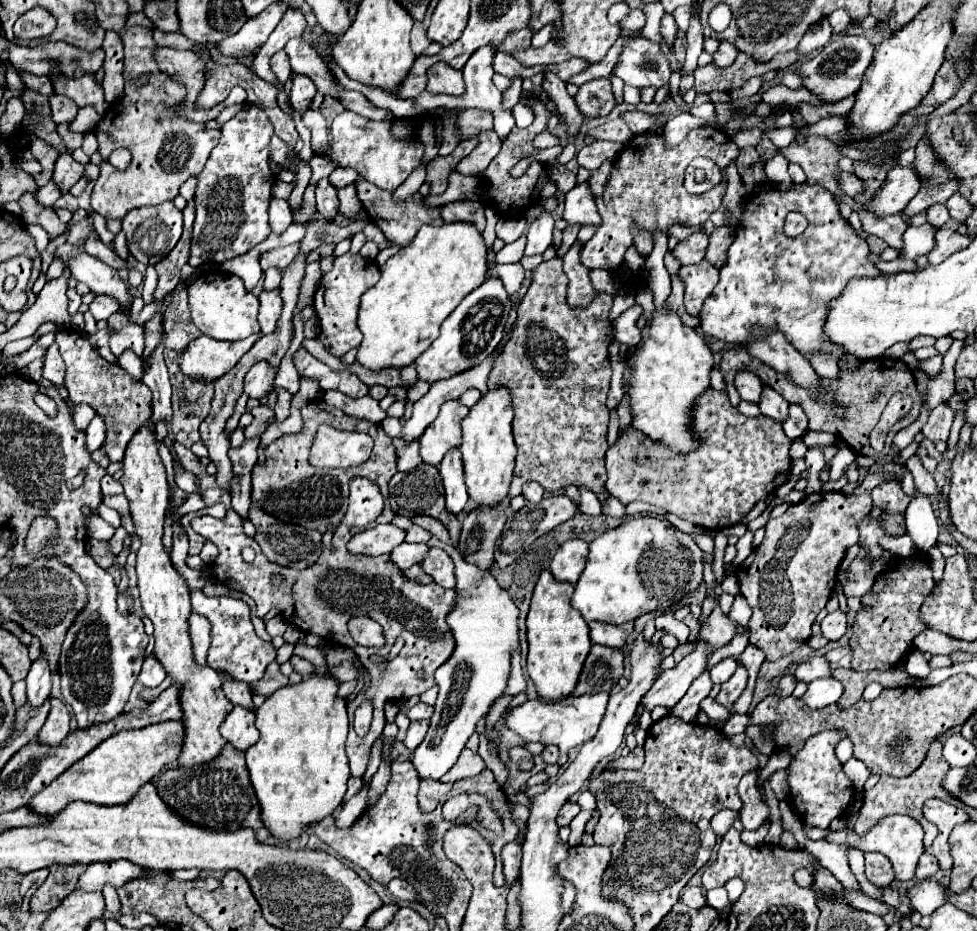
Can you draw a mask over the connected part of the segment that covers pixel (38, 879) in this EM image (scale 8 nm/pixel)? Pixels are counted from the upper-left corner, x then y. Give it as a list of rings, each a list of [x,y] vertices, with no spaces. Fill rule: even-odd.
[[[34,870],[30,874],[24,874],[24,878],[20,882],[20,894],[24,896],[32,884],[44,884],[46,878],[48,878],[48,870]]]

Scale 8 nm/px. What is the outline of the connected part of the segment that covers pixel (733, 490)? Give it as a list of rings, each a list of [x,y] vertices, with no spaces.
[[[712,388],[700,396],[700,406],[694,410],[694,422],[696,432],[704,438],[704,444],[702,448],[698,448],[698,452],[692,452],[690,456],[670,456],[666,448],[662,448],[660,444],[650,444],[650,440],[646,440],[642,432],[634,432],[634,428],[628,428],[628,432],[620,434],[618,442],[606,452],[606,490],[624,506],[634,500],[642,500],[700,528],[722,530],[744,520],[760,498],[764,498],[770,492],[776,492],[778,486],[782,486],[788,480],[788,448],[792,442],[784,434],[782,424],[766,416],[748,418],[740,414],[734,406],[730,406],[726,392],[718,392]]]

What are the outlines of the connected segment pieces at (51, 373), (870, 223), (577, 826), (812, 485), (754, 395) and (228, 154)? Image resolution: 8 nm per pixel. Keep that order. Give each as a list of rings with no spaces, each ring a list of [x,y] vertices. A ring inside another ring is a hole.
[[[52,344],[48,348],[44,360],[46,360],[46,366],[44,366],[44,374],[42,376],[46,380],[50,380],[54,386],[64,386],[64,374],[66,374],[66,370],[64,370],[64,360],[62,360],[56,344]]]
[[[844,196],[844,202],[848,202],[858,214],[860,214],[860,220],[862,220],[862,230],[866,234],[872,234],[872,236],[878,236],[882,238],[888,246],[896,248],[900,254],[902,254],[902,234],[906,232],[908,224],[904,222],[904,218],[898,214],[898,216],[886,216],[886,220],[876,220],[876,216],[870,216],[862,206],[858,206],[854,200],[850,200],[848,196]]]
[[[580,812],[574,820],[572,820],[572,824],[570,824],[570,838],[568,838],[568,844],[570,846],[576,846],[576,844],[580,844],[580,838],[582,838],[582,834],[584,834],[584,826],[586,826],[586,822],[592,818],[592,814],[594,812]]]
[[[812,448],[806,452],[806,464],[808,464],[808,488],[806,488],[806,494],[812,494],[812,492],[818,492],[822,490],[822,482],[820,482],[820,472],[824,468],[824,454],[820,452],[820,448]]]
[[[738,372],[738,380],[734,382],[742,400],[746,402],[760,402],[760,394],[762,394],[762,382],[752,374],[752,372]]]
[[[254,104],[240,110],[222,126],[222,138],[212,150],[210,160],[198,176],[196,186],[196,220],[190,242],[188,264],[198,268],[204,262],[222,264],[250,252],[268,238],[268,204],[272,200],[272,184],[276,176],[268,168],[268,144],[274,128],[268,116]]]

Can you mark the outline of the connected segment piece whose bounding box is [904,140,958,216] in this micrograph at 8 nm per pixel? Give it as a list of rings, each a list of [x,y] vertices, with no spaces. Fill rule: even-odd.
[[[920,140],[916,146],[916,162],[914,170],[922,182],[918,194],[908,202],[904,214],[914,216],[928,210],[932,204],[946,202],[954,192],[958,192],[958,184],[954,184],[954,176],[946,170],[934,156],[934,150]]]

